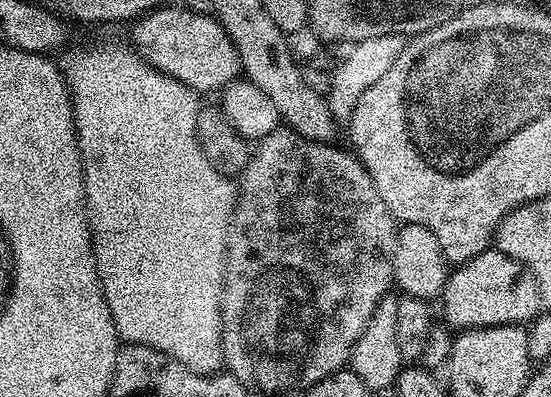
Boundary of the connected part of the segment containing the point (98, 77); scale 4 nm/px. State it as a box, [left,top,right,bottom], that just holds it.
[60,46,236,375]

